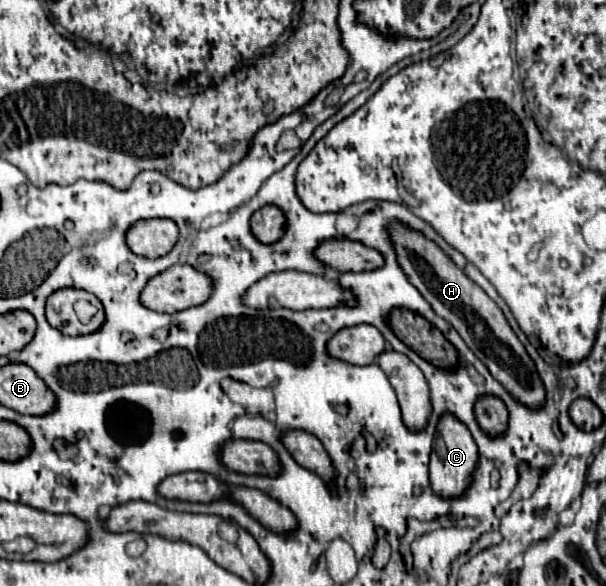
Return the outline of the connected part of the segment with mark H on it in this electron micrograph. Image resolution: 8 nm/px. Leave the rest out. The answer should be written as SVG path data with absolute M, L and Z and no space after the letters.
M401 223L391 225L391 239L397 251L399 265L407 273L409 281L429 301L433 311L443 317L461 335L467 347L487 365L491 375L525 407L541 409L545 405L545 385L535 375L535 363L527 355L523 343L509 327L501 309L487 297L487 293L475 285L433 241L425 239Z

